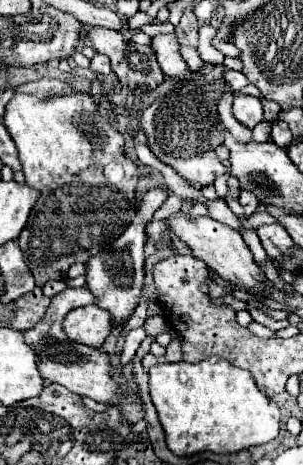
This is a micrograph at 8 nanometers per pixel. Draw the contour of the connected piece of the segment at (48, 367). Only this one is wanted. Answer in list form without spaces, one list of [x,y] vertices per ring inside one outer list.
[[[86,287],[64,289],[62,293],[56,293],[50,299],[50,309],[48,309],[46,317],[42,317],[40,325],[36,325],[34,329],[22,331],[22,335],[24,335],[26,345],[30,345],[34,349],[34,353],[38,357],[38,371],[46,381],[60,383],[80,397],[90,397],[90,399],[100,401],[100,403],[118,403],[120,401],[120,391],[118,391],[120,385],[114,381],[114,377],[110,373],[108,353],[94,349],[94,347],[74,343],[62,331],[62,321],[64,321],[68,309],[84,307],[84,305],[90,305],[94,301],[96,301],[94,295]]]

